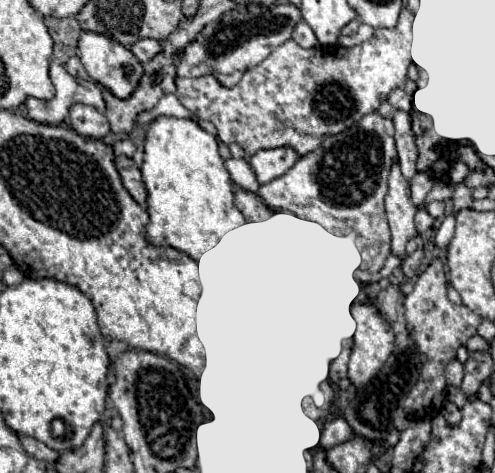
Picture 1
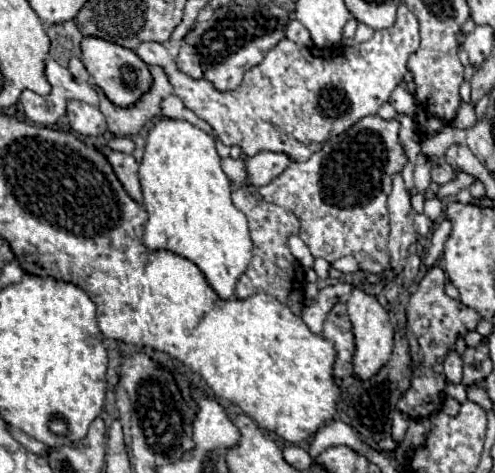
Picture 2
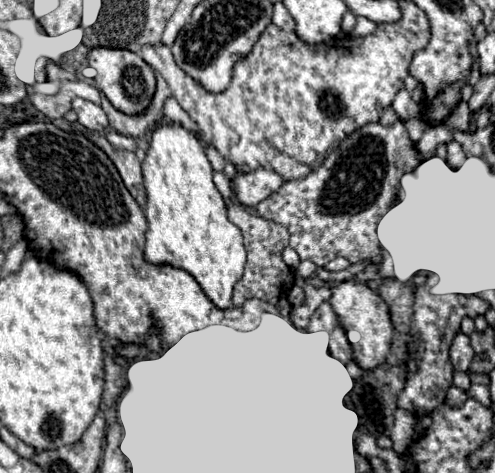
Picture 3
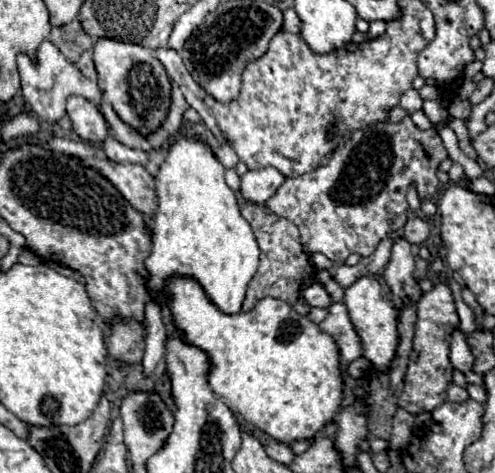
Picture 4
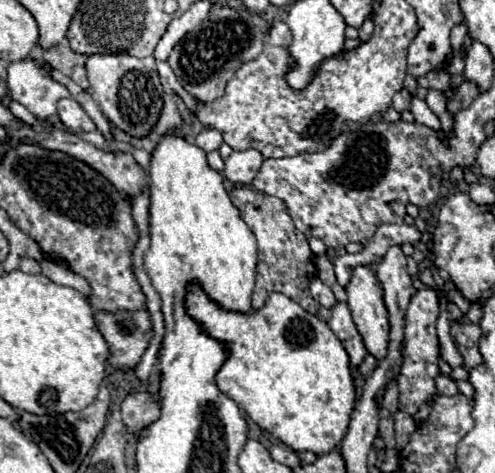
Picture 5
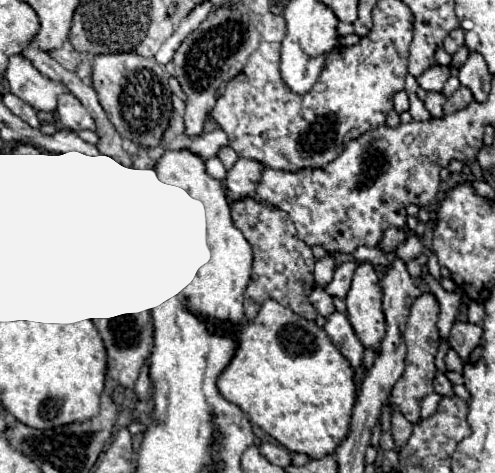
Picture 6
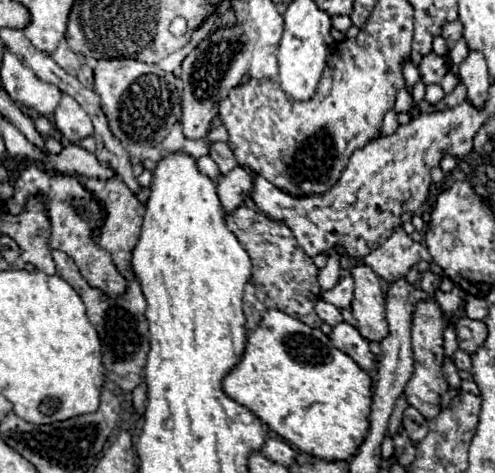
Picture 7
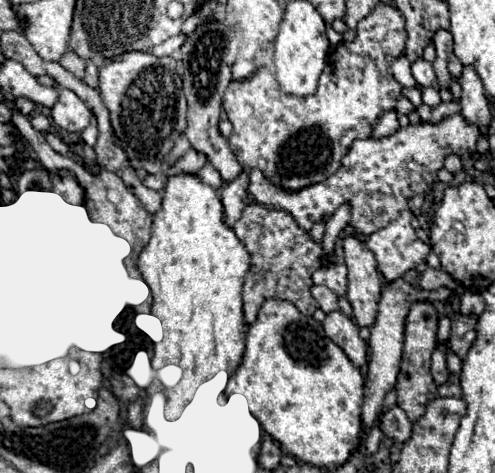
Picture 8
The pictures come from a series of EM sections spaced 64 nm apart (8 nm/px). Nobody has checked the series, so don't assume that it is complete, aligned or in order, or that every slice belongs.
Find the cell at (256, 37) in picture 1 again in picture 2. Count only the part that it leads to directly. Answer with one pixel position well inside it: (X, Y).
(223, 48)

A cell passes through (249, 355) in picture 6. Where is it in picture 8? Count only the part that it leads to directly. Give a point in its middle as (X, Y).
(293, 381)

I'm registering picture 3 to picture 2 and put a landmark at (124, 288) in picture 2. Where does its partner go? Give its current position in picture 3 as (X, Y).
(126, 290)

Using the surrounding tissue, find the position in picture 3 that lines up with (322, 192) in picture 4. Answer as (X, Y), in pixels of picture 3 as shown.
(317, 198)

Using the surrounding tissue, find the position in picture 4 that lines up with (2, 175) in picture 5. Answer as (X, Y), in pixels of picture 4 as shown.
(5, 184)

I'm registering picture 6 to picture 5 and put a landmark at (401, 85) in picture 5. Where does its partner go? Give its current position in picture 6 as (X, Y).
(400, 86)

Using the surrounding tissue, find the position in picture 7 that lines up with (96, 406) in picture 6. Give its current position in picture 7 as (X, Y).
(97, 405)

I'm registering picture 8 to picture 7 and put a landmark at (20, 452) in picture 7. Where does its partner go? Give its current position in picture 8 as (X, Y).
(11, 457)

